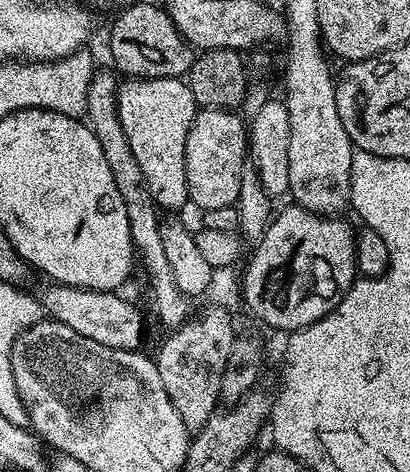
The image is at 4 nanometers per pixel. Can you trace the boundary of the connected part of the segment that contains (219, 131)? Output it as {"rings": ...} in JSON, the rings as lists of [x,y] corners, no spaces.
{"rings":[[[197,109],[186,136],[186,184],[188,201],[200,212],[237,205],[242,172],[250,158],[250,130],[245,119],[231,110]]]}

